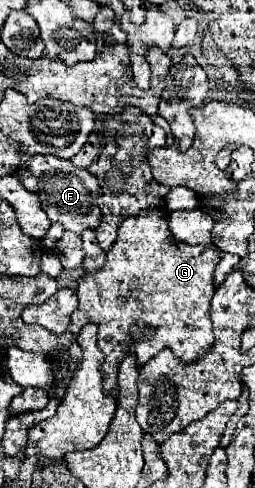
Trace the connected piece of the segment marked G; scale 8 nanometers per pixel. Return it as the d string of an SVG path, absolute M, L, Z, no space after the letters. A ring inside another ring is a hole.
M152 209L142 211L138 217L126 217L118 229L118 240L106 255L106 265L94 277L82 277L78 281L78 309L70 315L70 331L78 337L78 331L94 323L98 325L98 347L104 353L102 373L104 373L104 391L112 397L118 395L118 365L126 355L134 355L136 363L142 367L160 351L170 349L184 365L198 361L214 347L214 333L210 323L210 301L214 295L214 267L220 261L218 249L212 247L190 247L186 243L174 241L174 235L168 229L168 211Z

